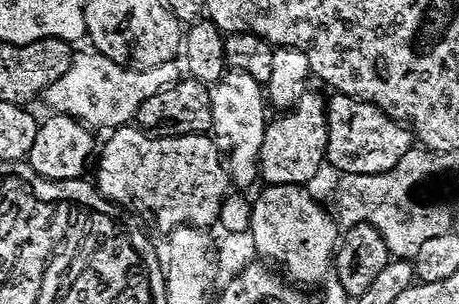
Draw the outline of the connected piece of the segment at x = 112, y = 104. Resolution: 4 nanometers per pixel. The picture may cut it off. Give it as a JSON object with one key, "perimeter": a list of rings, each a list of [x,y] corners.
{"perimeter":[[[93,49],[79,50],[72,65],[68,65],[68,73],[64,73],[60,81],[48,85],[44,100],[51,112],[71,115],[91,129],[124,127],[137,116],[140,105],[148,101],[148,97],[178,82],[180,72],[176,64],[171,61],[159,67],[137,71],[134,67],[122,67]]]}

